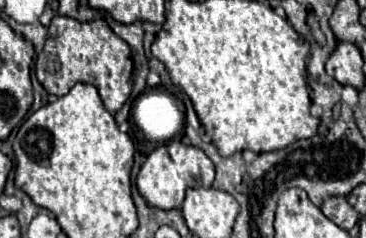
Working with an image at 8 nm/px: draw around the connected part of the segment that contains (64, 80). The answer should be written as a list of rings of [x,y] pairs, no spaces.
[[[55,16],[49,24],[43,52],[37,56],[35,74],[43,88],[53,96],[65,96],[77,82],[93,84],[111,114],[121,110],[133,88],[131,50],[125,40],[115,36],[105,20],[79,22],[69,16]]]

